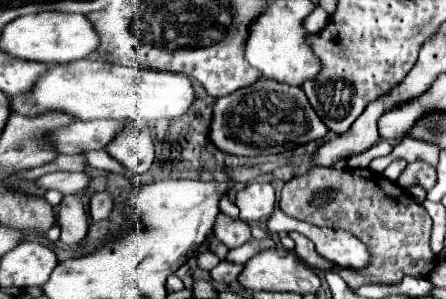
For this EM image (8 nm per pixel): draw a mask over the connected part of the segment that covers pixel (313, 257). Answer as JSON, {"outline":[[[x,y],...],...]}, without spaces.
{"outline":[[[289,233],[289,237],[295,241],[295,253],[297,253],[303,261],[307,261],[307,265],[311,265],[311,267],[315,267],[315,269],[319,269],[319,271],[327,271],[329,267],[335,265],[335,263],[331,263],[331,261],[325,261],[325,259],[315,251],[315,245],[313,245],[305,235],[301,235],[301,233]]]}

